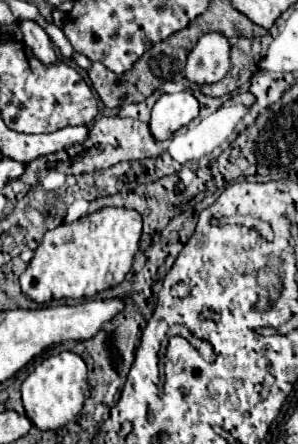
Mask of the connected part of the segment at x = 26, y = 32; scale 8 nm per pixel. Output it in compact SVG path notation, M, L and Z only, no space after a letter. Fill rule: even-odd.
M21 21L21 31L23 31L23 43L31 49L31 53L35 53L35 57L39 57L39 61L43 61L43 65L55 65L55 61L59 61L47 33L35 25L33 21Z

